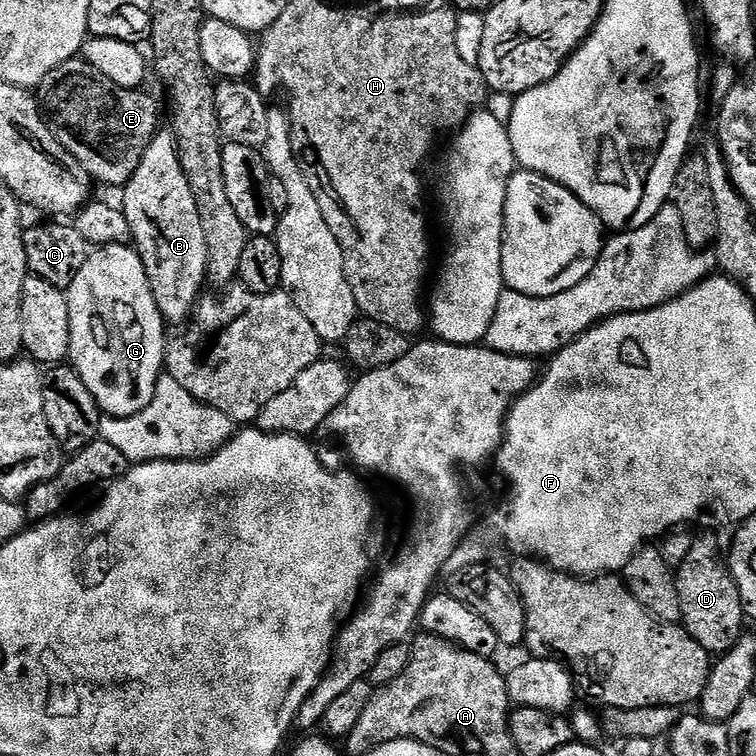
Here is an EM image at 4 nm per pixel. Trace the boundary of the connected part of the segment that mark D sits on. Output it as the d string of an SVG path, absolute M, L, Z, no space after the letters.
M700 536L688 548L684 561L674 572L676 597L680 603L682 628L696 645L705 653L723 654L732 649L740 639L746 617L740 606L735 587L726 575L725 569L718 564L721 552L716 550L716 540L712 536Z

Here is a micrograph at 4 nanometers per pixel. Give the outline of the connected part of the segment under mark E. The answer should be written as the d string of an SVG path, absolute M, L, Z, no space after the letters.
M83 58L62 62L38 85L38 103L54 138L87 170L97 185L123 186L138 170L146 146L162 124L162 112L144 90L123 88L98 74Z

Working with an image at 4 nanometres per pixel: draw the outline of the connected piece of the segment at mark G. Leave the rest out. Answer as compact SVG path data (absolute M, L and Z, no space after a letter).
M105 244L102 248L89 251L66 295L70 306L68 360L82 382L86 382L86 390L90 390L101 413L105 417L133 416L150 406L156 384L165 371L166 321L158 310L158 302L148 285L142 258L135 248L128 244Z

